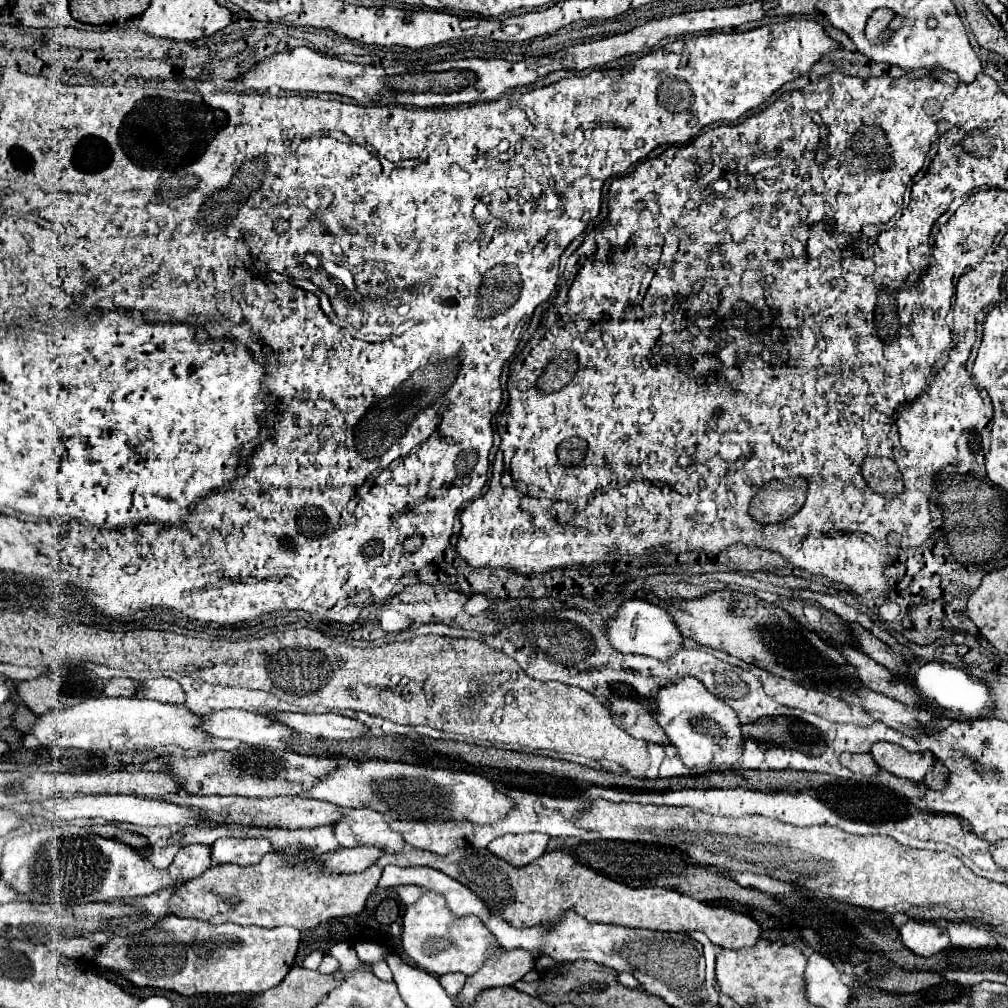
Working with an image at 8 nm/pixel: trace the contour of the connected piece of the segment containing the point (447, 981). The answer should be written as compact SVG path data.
M443 974L443 976L439 978L439 982L441 982L441 986L447 990L447 994L449 994L451 998L455 998L455 996L461 992L463 984L465 984L465 976L463 976L463 974Z

